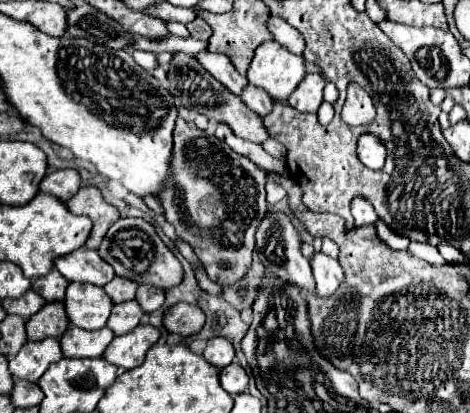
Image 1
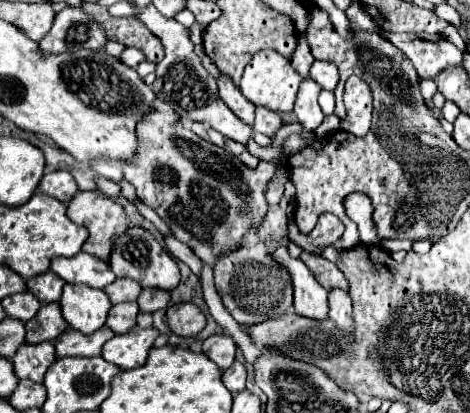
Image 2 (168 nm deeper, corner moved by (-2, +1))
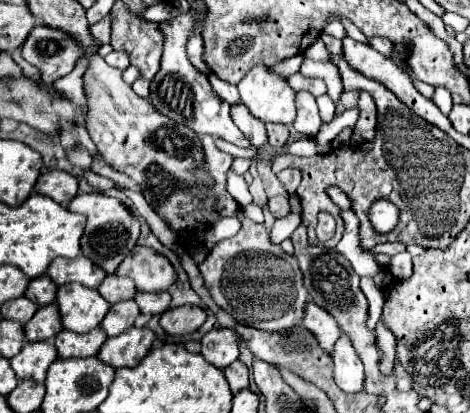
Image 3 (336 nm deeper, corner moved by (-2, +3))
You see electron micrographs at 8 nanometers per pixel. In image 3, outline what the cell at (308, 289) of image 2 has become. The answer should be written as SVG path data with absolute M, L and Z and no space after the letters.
M307 302L303 326L317 338L323 352L327 352L327 354L333 352L335 340L339 340L341 332L339 332L339 326L335 324L335 320L327 314L327 310L323 310L321 306L317 306L313 302Z

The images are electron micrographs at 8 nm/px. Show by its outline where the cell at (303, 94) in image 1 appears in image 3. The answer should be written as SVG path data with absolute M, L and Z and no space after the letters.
M299 92L295 104L297 104L297 118L293 122L293 128L307 138L315 136L321 128L321 118L315 98L309 92Z

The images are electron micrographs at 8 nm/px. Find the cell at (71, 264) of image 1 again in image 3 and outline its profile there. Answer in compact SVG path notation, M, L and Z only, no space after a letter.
M77 256L73 260L55 258L47 268L47 276L57 286L69 284L69 282L79 282L87 288L97 288L107 274L97 264L91 264L91 260L87 260L85 256Z

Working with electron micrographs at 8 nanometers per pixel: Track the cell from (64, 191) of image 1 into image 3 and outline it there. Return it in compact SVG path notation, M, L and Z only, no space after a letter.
M53 168L39 176L35 184L35 192L53 198L61 206L67 206L67 202L71 202L77 194L77 178L69 172Z

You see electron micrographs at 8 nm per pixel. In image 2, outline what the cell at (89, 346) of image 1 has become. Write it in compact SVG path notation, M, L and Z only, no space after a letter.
M103 326L93 334L83 334L79 330L65 330L57 340L55 340L55 348L57 348L57 358L63 356L101 356L101 348L107 340L111 340L115 334Z

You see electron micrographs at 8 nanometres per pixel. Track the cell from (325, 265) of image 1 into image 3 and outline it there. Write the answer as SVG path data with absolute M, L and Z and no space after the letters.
M341 334L339 342L335 344L333 362L335 362L337 386L347 394L361 392L363 390L363 364L359 356L355 354L355 350L351 348L351 342L345 334Z

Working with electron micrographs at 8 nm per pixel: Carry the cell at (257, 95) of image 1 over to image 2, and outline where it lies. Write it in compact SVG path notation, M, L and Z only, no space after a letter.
M257 106L255 108L255 122L253 122L253 130L261 132L269 138L275 136L275 132L281 128L281 116L275 114L273 110L267 110L265 106Z

